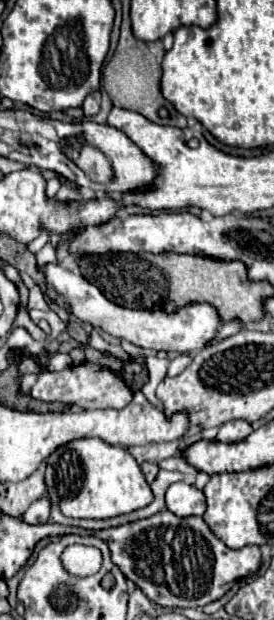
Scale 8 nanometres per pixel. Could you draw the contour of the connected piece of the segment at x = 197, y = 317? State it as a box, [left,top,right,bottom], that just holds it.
[39,264,219,352]

